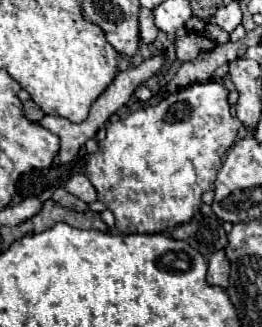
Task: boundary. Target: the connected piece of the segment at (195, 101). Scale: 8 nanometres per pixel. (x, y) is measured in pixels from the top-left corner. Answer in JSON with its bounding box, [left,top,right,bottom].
[85,82,241,234]

